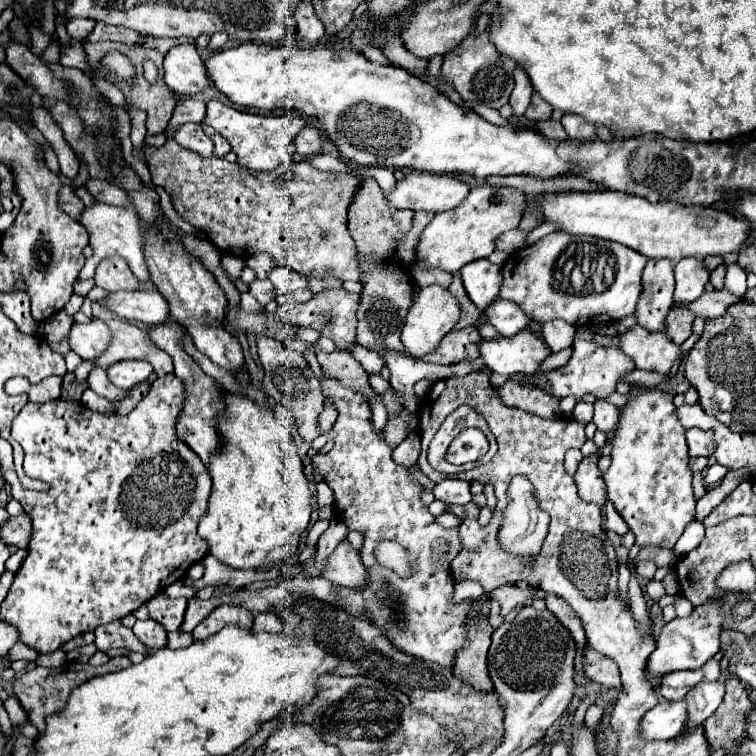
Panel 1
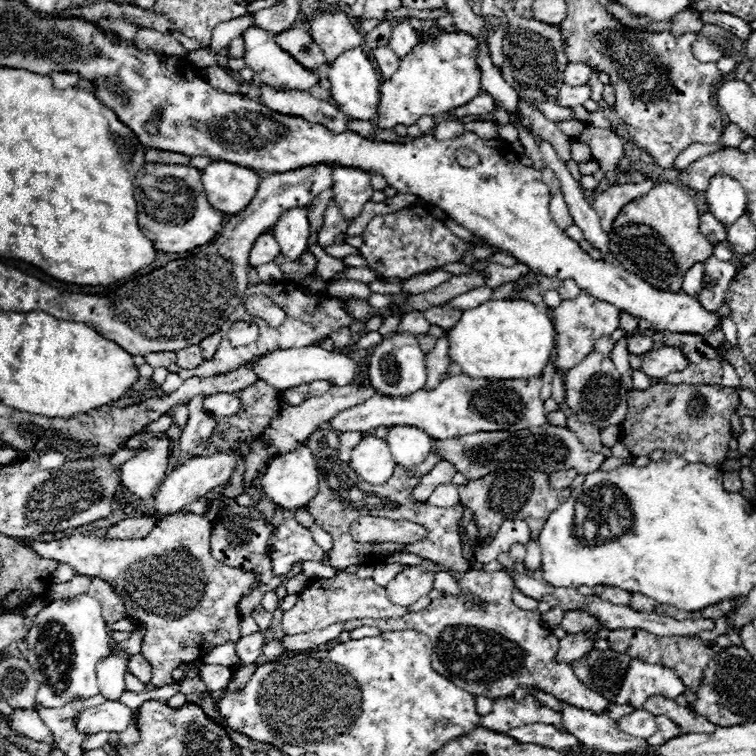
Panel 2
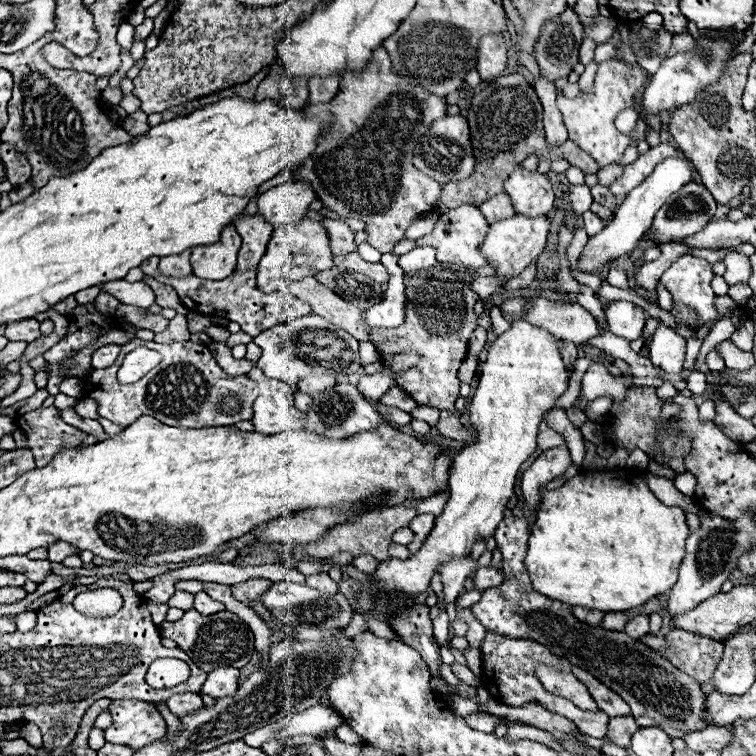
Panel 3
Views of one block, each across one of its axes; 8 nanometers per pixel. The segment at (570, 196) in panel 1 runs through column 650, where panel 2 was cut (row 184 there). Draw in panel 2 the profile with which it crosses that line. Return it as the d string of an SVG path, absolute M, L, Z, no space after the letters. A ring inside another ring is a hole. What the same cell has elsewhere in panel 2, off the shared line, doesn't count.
M212 162L202 172L202 186L208 202L224 214L238 214L238 210L244 210L254 198L258 182L258 172L230 162Z

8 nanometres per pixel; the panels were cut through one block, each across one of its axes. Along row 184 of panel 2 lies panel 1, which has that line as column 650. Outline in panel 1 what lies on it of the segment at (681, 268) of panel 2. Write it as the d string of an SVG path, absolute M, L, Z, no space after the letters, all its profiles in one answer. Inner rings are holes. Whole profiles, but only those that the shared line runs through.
M716 602L696 606L688 618L674 618L664 624L658 634L658 642L650 658L646 660L646 672L654 678L662 678L668 672L676 670L696 670L706 664L720 650L720 632L722 632L722 610Z

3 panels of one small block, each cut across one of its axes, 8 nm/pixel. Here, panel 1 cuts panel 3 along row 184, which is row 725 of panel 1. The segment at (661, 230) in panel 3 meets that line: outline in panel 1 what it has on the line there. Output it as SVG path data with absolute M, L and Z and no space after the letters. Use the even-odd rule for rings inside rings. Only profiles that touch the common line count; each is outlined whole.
M704 682L694 686L684 698L684 702L690 708L690 722L686 722L686 730L680 736L690 734L694 728L702 726L704 720L716 712L722 698L724 698L724 682Z

